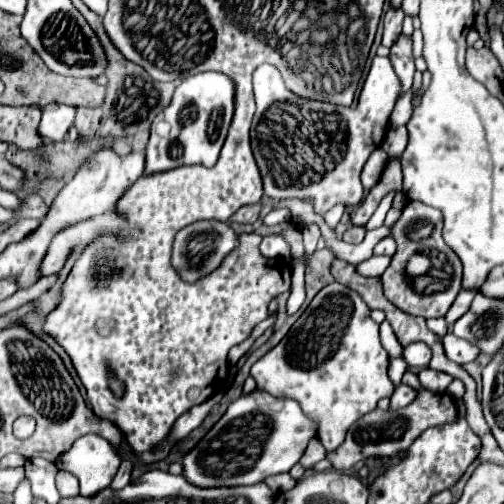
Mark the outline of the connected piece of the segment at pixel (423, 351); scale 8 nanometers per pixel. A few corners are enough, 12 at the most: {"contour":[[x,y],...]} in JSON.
{"contour":[[413,342],[403,350],[409,368],[425,368],[431,350],[425,342]]}

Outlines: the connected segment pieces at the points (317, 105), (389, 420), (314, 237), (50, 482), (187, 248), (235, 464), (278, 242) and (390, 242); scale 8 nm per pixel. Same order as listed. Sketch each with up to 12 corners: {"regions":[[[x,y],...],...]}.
{"regions":[[[375,56],[357,108],[253,72],[251,148],[273,200],[363,200],[401,94]],[[417,388],[395,412],[373,410],[327,452],[335,470],[371,456],[407,450],[427,428],[453,422],[457,404],[445,392]],[[317,224],[303,230],[305,254],[313,256],[317,240],[321,236]],[[45,458],[25,462],[33,494],[59,502],[57,466]],[[227,222],[177,234],[173,266],[187,282],[213,272],[237,246]],[[255,390],[229,404],[183,476],[199,488],[289,472],[317,424]],[[265,236],[259,250],[267,258],[289,258],[281,236]],[[383,238],[375,246],[377,256],[393,256],[395,240]]]}

